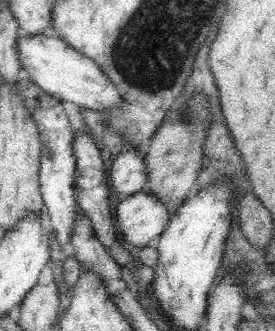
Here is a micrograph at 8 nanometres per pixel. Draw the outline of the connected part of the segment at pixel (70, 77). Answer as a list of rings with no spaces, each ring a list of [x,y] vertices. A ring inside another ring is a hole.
[[[37,34],[17,38],[17,59],[21,63],[22,75],[46,95],[62,103],[69,102],[102,113],[119,104],[119,91],[97,64],[57,37]]]

